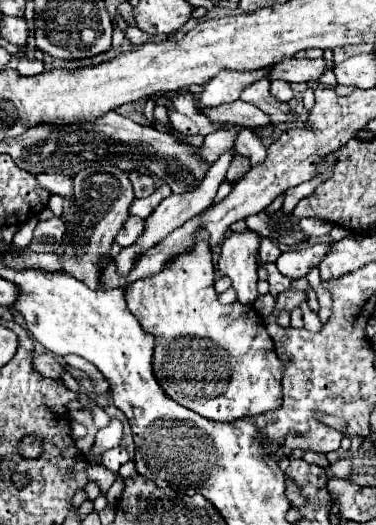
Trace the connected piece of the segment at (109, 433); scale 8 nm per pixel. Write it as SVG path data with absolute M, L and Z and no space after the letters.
M111 418L109 424L97 432L95 444L93 444L89 456L95 458L97 462L101 462L101 460L99 460L99 458L101 458L101 452L119 446L119 444L121 444L121 438L123 438L123 424L121 424L119 418Z

